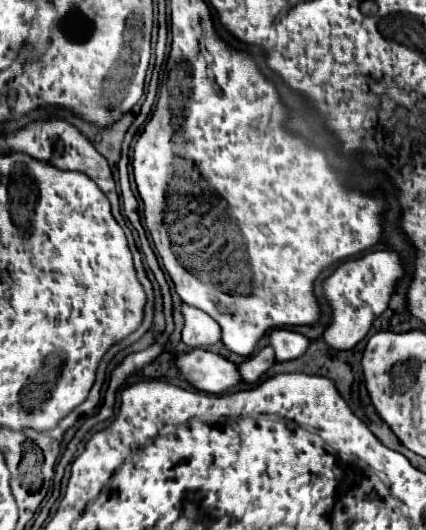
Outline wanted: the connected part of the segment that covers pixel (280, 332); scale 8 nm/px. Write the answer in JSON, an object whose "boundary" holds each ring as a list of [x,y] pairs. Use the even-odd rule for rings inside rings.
{"boundary":[[[273,329],[269,333],[269,339],[275,349],[277,361],[291,361],[301,357],[307,353],[307,349],[313,343],[309,337],[295,331],[287,331],[287,329]]]}

